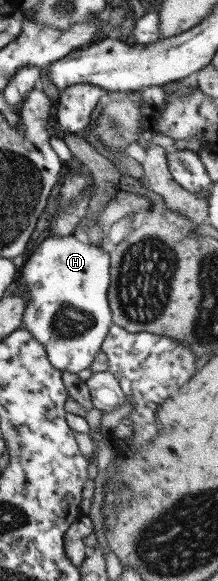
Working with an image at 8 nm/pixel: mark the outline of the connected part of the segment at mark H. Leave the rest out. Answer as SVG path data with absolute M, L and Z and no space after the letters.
M50 234L22 264L21 275L21 283L28 291L28 298L24 301L20 327L42 345L50 366L57 371L76 374L87 369L101 349L101 343L113 324L107 301L109 251L92 246L79 236Z

